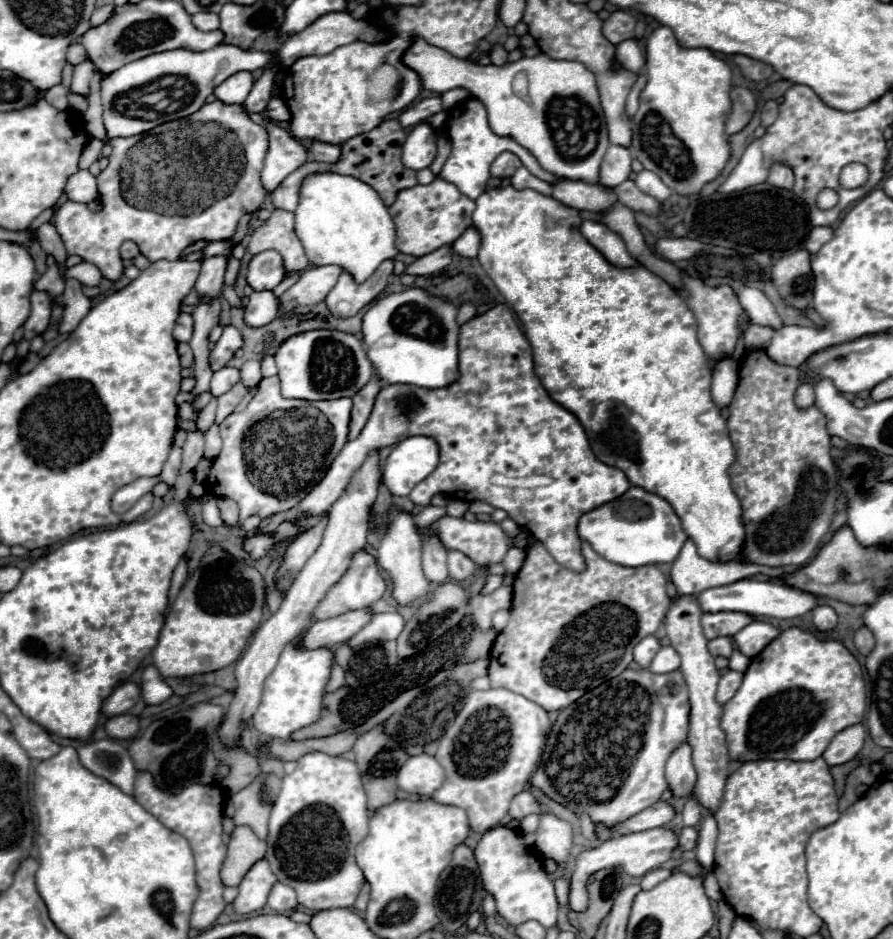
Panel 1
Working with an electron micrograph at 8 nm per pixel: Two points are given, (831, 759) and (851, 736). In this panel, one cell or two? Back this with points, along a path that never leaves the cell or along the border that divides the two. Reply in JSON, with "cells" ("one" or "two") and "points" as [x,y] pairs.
{"cells":"one","points":[[844,756]]}

